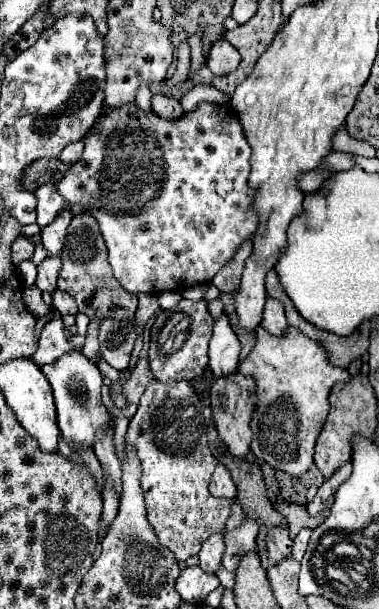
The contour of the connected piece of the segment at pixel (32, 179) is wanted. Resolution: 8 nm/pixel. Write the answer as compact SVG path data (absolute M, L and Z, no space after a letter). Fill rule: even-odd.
M37 159L23 171L21 185L25 191L35 191L43 183L57 183L67 169L69 165L57 159Z

